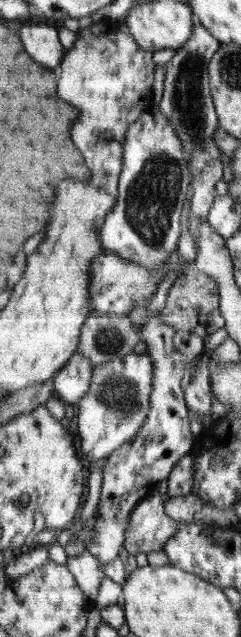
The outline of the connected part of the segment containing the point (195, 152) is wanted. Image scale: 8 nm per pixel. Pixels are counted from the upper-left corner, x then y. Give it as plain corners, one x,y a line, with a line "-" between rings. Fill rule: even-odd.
194,18
192,36
173,56
173,60
166,65
163,97
160,108
174,124
179,138
182,140
191,167
191,198
189,201
187,230
192,237
193,246
197,248
197,228
201,221
206,220
207,212
213,204
213,184
221,176
221,154
217,143
214,141
213,133
215,126
215,113
213,96
210,94
209,64
210,58
217,52
221,44
218,39
209,34
202,25

